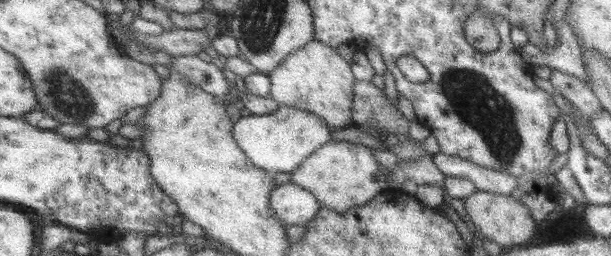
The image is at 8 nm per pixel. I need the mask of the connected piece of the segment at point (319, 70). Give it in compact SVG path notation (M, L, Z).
M318 41L294 53L272 74L273 92L281 106L301 108L322 117L334 132L340 128L355 126L354 122L354 87L358 79L354 75L353 65L342 56L338 48Z

